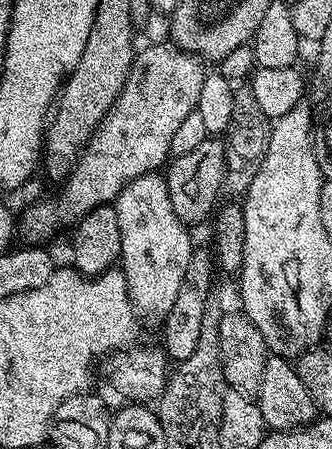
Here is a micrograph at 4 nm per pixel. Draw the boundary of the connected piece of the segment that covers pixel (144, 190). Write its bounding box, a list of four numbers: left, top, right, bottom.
[115,173,193,324]

